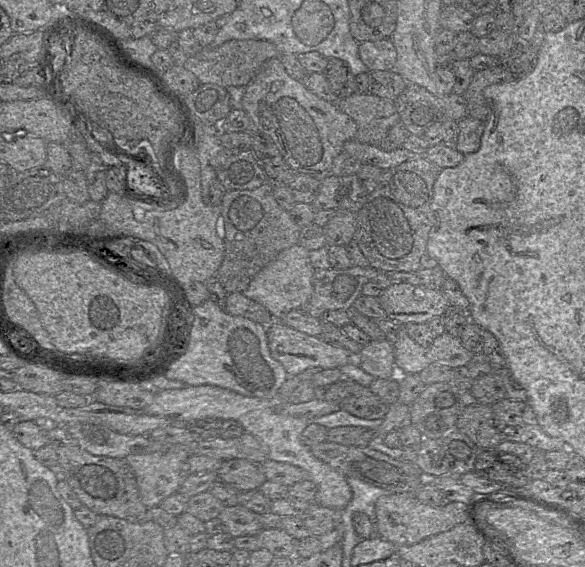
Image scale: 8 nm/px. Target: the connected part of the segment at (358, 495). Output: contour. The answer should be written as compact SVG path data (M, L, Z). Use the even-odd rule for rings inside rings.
M349 478L346 480L352 491L352 498L347 506L342 509L342 514L347 515L348 520L353 519L354 513L363 512L374 524L376 522L376 502L378 499L388 494L400 494L388 492L359 479Z

